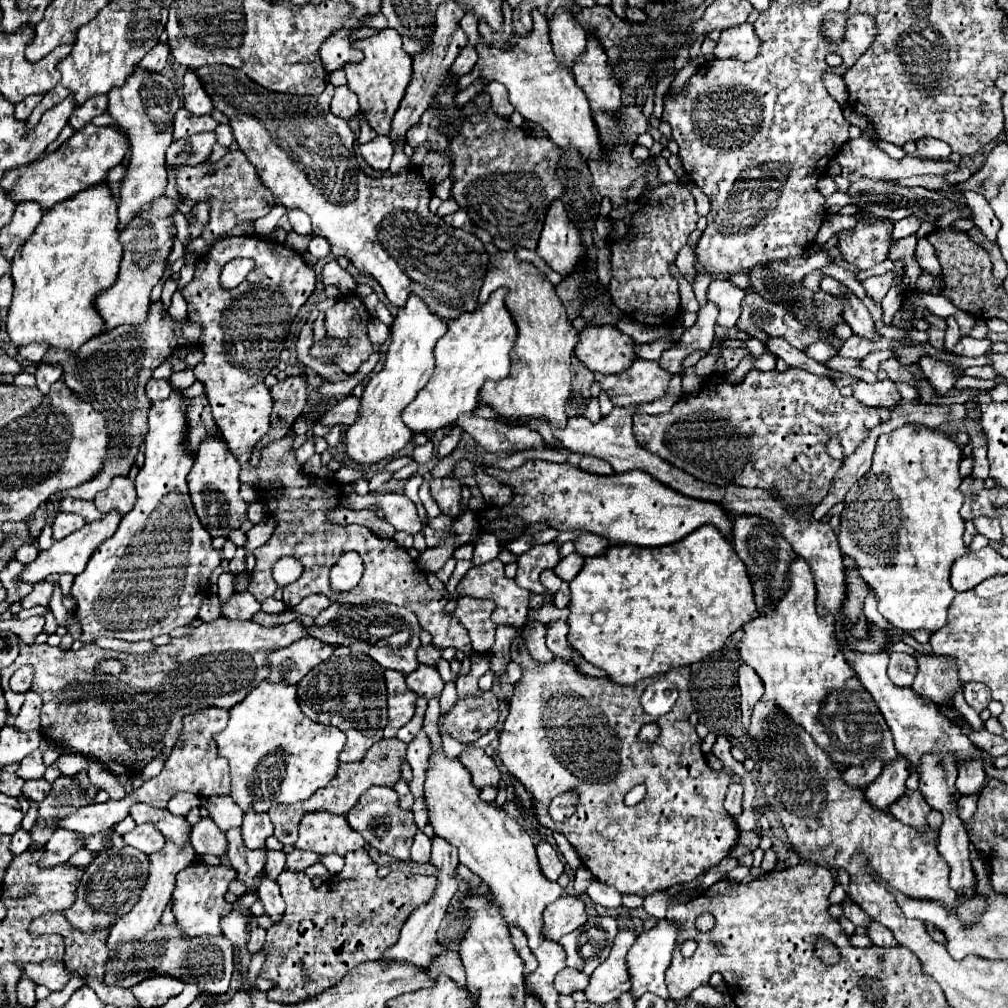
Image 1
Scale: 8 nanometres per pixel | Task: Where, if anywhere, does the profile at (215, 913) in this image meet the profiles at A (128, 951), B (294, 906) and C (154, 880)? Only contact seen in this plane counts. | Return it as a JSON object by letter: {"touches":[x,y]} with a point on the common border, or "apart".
{"A":{"touches":[196,936]},"B":"apart","C":{"touches":[177,875]}}

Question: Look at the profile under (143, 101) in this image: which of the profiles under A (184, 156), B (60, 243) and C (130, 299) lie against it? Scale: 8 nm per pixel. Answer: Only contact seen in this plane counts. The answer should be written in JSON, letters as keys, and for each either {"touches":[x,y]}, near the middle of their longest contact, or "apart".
{"A":{"touches":[165,153]},"B":{"touches":[117,215]},"C":{"touches":[143,210]}}

